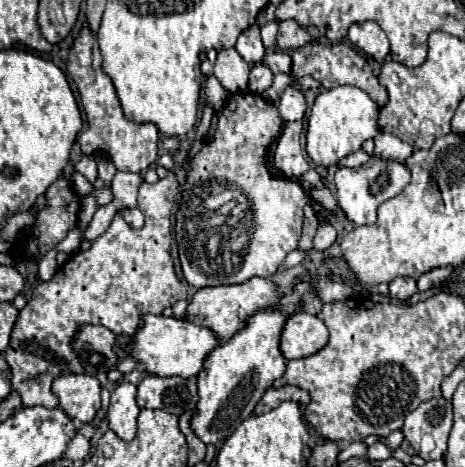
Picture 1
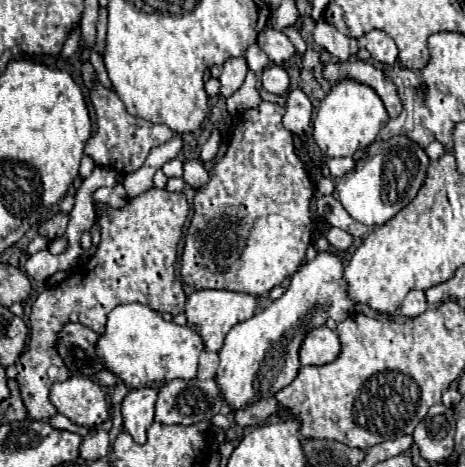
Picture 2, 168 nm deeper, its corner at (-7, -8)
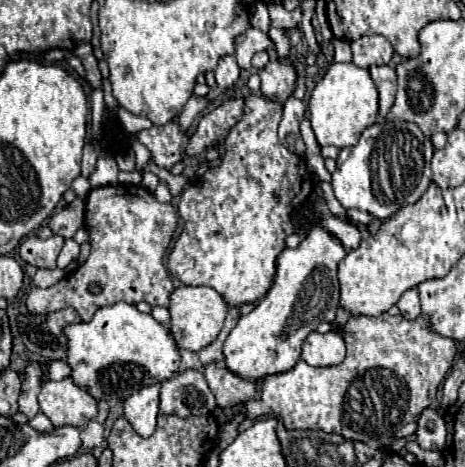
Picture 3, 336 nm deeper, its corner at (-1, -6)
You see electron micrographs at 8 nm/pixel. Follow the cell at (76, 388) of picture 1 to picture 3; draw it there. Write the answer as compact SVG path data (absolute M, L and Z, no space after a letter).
M70 378L60 382L46 380L38 394L40 410L50 418L50 422L58 426L76 426L84 428L92 418L96 418L96 400L78 388Z

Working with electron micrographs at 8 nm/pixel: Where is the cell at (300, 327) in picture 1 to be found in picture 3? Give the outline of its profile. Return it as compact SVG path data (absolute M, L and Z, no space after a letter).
M336 330L328 334L312 332L302 346L302 360L310 366L336 366L344 360L344 356L346 346Z

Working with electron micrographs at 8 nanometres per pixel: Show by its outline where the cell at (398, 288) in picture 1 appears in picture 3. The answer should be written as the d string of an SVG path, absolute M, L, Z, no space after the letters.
M416 288L406 290L402 294L402 298L398 300L398 308L400 308L400 312L406 320L414 320L414 318L420 316L420 298L418 298Z

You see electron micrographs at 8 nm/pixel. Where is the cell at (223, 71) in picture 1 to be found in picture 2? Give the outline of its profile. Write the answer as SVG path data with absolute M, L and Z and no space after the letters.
M232 58L226 60L222 66L222 74L220 74L220 84L222 84L222 94L228 98L232 96L244 82L248 74L248 64L244 58Z

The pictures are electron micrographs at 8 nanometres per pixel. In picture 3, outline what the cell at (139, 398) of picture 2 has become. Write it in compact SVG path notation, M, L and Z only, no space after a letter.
M152 384L134 392L124 402L124 416L130 420L132 428L144 438L154 434L156 430L158 394L160 394L160 384Z

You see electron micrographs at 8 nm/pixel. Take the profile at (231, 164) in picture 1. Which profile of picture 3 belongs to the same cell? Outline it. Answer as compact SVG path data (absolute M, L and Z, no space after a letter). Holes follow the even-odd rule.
M250 94L246 98L246 106L240 122L232 128L232 132L224 142L226 152L220 164L210 168L200 178L200 182L192 184L180 196L178 214L184 220L184 228L168 256L168 270L174 278L184 282L186 286L214 288L228 306L256 304L270 290L276 274L276 256L284 250L284 238L292 234L290 212L296 204L304 202L314 188L304 158L292 154L278 140L280 118L282 118L280 102ZM206 208L216 208L214 220L206 214Z

